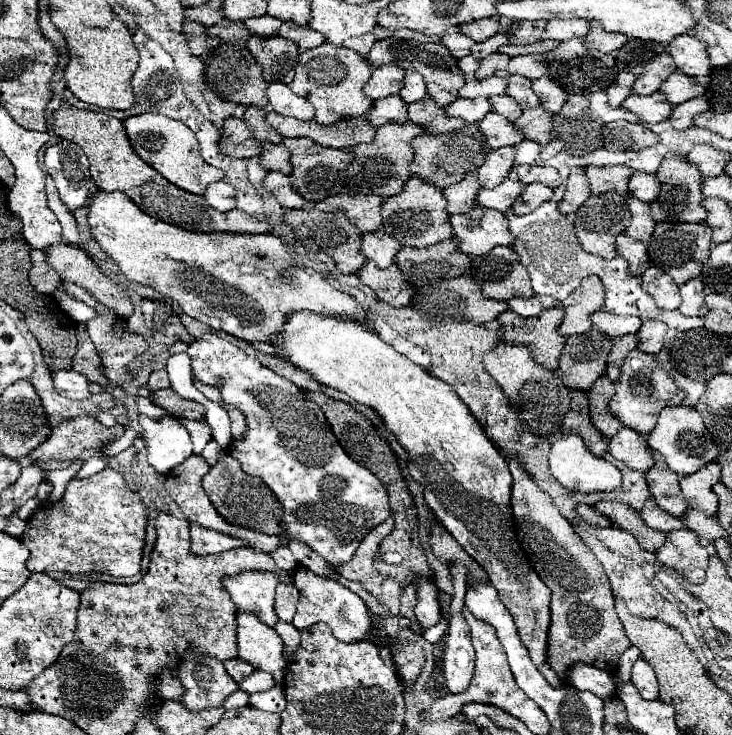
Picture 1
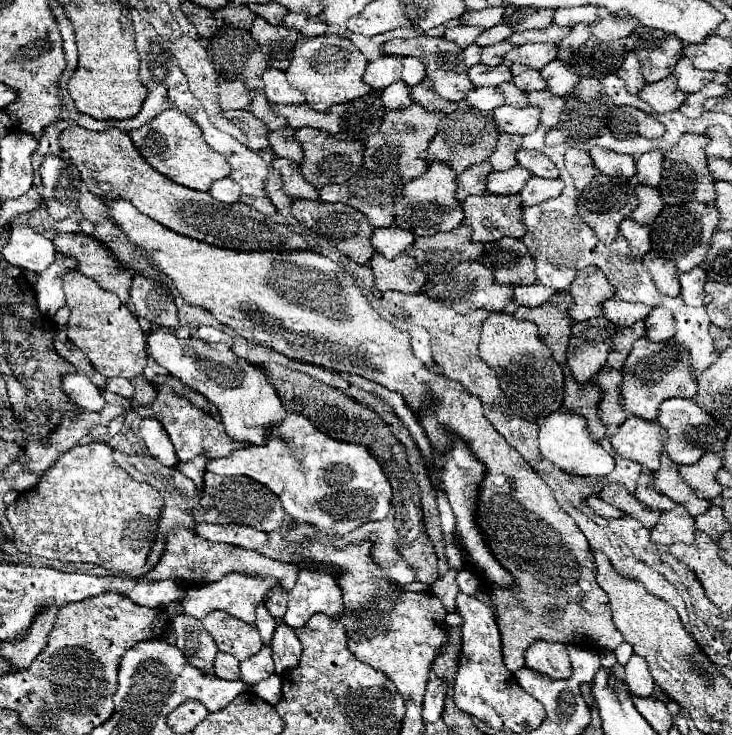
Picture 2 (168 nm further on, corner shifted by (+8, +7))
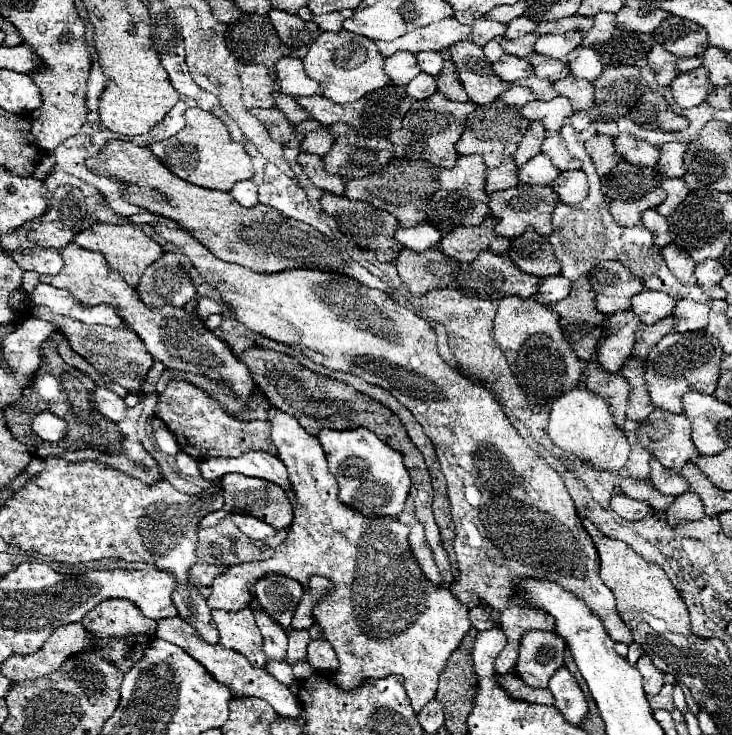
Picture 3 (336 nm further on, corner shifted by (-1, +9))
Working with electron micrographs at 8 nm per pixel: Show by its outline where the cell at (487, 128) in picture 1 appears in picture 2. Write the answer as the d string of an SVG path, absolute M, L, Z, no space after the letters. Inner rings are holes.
M501 106L493 110L493 118L495 118L497 128L509 134L525 136L525 134L535 132L539 126L539 110L535 110L533 106L527 106L527 108Z

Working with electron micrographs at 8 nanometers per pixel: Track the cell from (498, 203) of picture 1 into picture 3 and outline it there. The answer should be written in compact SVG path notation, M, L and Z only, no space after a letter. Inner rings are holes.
M538 154L530 158L526 164L518 168L518 178L522 184L550 184L560 174L558 168L552 166L548 156Z

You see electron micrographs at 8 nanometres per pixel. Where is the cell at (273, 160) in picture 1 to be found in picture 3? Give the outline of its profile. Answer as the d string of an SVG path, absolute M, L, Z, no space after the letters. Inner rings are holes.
M304 120L304 122L300 122L294 128L296 128L296 134L302 136L302 148L304 148L304 152L324 156L330 150L334 136L320 122L316 122L316 120Z

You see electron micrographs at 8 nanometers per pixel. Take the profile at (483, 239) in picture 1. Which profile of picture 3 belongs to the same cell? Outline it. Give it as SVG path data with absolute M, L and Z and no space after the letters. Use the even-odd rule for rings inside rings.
M518 184L514 188L508 188L508 190L500 190L500 192L494 192L490 196L490 214L498 220L498 224L494 226L494 232L498 236L504 236L504 238L516 238L520 236L526 228L534 228L538 234L542 236L548 236L552 232L552 222L550 222L550 216L552 216L552 210L556 208L558 200L556 200L556 194L552 192L550 186L526 186L526 184Z

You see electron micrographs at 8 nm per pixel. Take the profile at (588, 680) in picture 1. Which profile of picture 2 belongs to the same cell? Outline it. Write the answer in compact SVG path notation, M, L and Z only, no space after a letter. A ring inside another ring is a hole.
M533 642L529 650L525 650L525 666L537 674L545 674L553 680L571 676L569 654L559 642Z

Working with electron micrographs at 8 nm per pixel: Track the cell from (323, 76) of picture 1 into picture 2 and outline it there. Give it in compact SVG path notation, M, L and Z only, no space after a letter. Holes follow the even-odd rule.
M323 34L315 38L301 36L291 66L287 68L287 80L291 86L299 88L307 96L307 104L315 110L329 110L333 104L349 102L371 92L371 86L363 82L363 72L367 68L367 58L357 50L357 46L339 34Z

